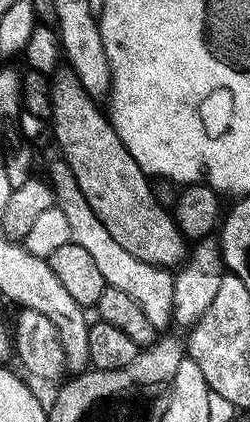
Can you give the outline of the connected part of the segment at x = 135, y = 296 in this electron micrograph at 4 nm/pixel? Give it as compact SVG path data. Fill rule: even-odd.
M54 158L50 162L47 179L53 188L56 207L61 208L67 217L72 243L78 244L83 250L87 250L87 254L91 254L91 259L98 264L99 271L103 273L106 285L123 290L123 294L130 296L156 330L163 330L163 327L169 326L173 314L173 276L158 265L143 262L135 258L135 254L127 254L127 250L123 250L123 246L119 246L119 242L115 242L115 238L107 234L107 226L103 226L103 222L99 222L91 206L87 206L83 190L79 190L79 182L75 182L75 174L71 174L65 160Z

